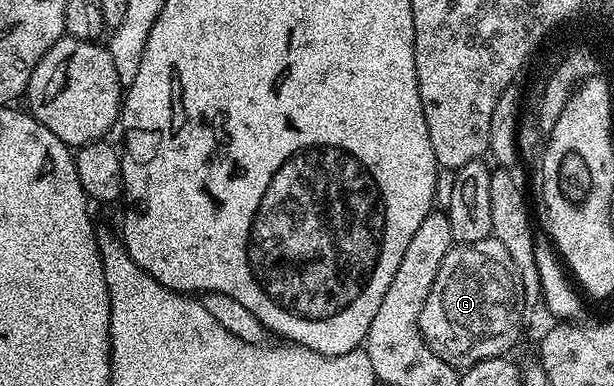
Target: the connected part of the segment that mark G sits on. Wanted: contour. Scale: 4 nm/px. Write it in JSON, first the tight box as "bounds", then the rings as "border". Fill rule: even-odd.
{"bounds":[420,237,527,369],"border":[[[491,237],[475,243],[459,243],[450,248],[450,252],[446,254],[444,261],[440,261],[440,273],[436,273],[436,281],[432,281],[432,293],[428,293],[428,301],[424,301],[424,309],[420,313],[420,329],[424,341],[430,346],[432,353],[436,353],[456,369],[465,369],[485,359],[505,356],[509,352],[506,350],[517,341],[518,334],[522,331],[522,311],[525,312],[526,310],[527,305],[522,296],[522,278],[518,276],[516,265],[512,265],[512,256],[508,254],[508,249],[504,249],[504,245],[500,245],[500,241]]]}

